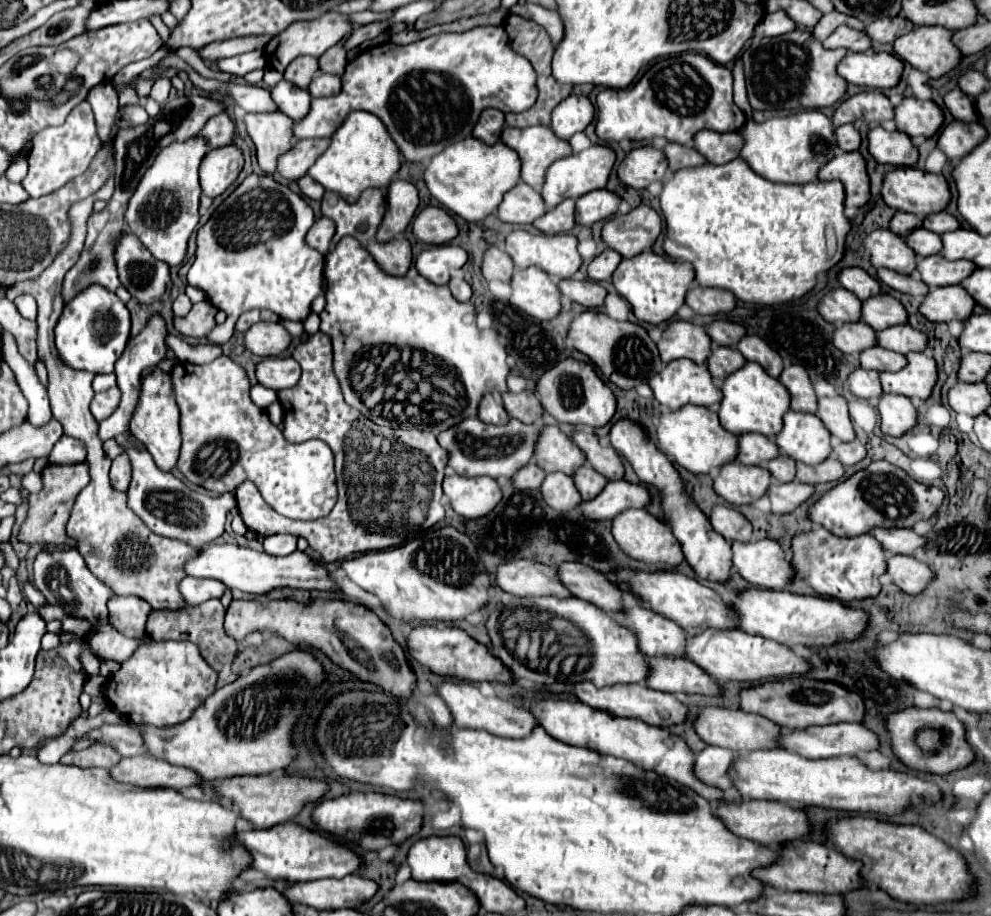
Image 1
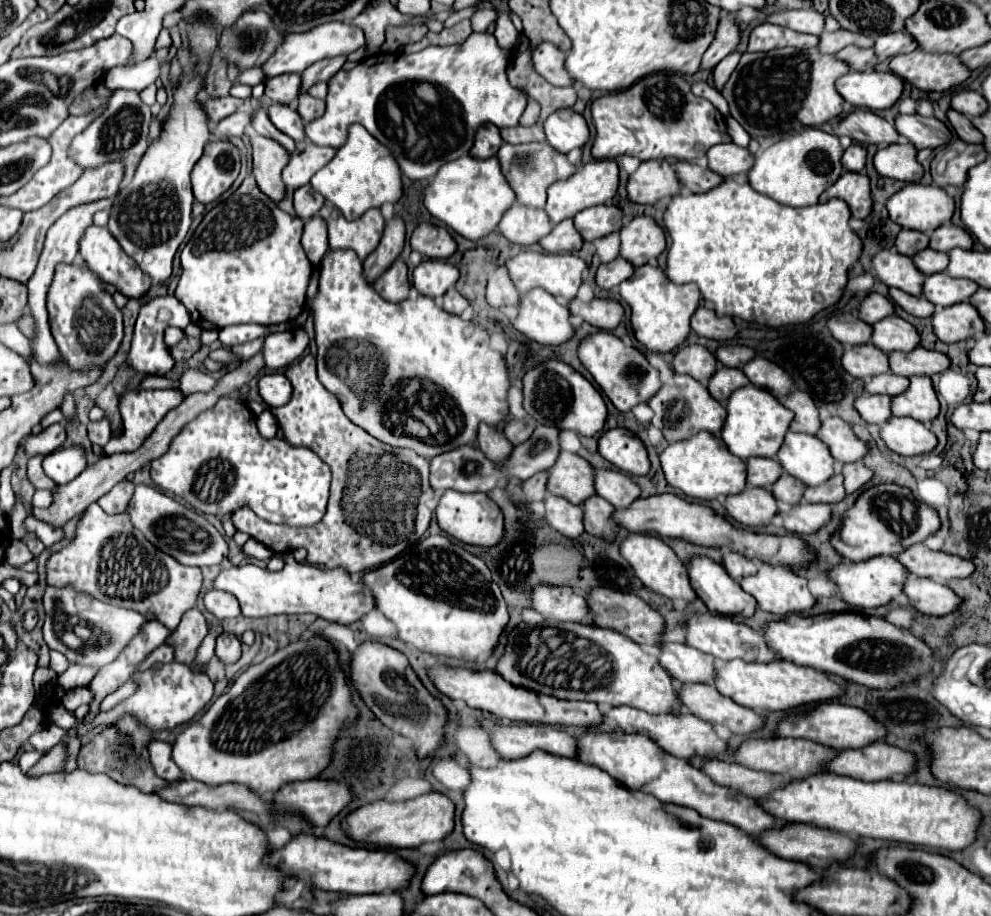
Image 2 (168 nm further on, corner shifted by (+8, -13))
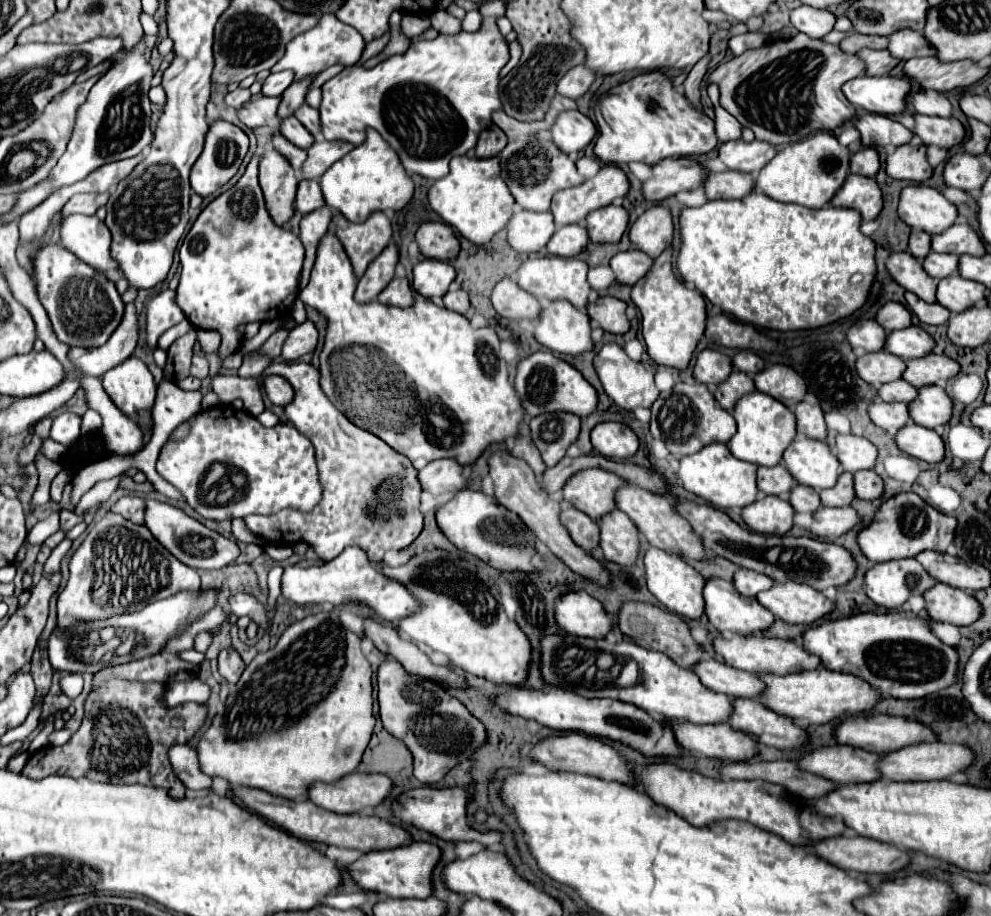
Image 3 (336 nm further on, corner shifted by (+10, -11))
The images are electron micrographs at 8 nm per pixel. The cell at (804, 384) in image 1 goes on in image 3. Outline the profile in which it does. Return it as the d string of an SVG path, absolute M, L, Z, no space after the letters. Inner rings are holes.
M800 402L794 408L794 414L798 418L798 434L804 434L814 440L826 440L826 422L820 406Z

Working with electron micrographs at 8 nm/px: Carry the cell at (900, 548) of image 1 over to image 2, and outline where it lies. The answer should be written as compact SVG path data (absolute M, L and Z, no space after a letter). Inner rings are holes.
M912 544L896 558L910 574L926 576L926 578L938 576L938 580L944 580L944 582L950 578L970 576L970 572L974 572L972 570L974 566L968 560L962 560L952 554L928 550L924 544Z

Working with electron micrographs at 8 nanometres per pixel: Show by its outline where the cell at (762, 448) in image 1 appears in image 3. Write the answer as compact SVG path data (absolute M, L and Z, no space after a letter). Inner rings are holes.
M782 466L758 468L758 490L772 496L786 496L794 488L794 476Z

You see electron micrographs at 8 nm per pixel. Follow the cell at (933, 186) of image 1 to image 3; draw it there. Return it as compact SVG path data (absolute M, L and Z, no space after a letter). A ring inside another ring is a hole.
M920 184L902 190L898 214L908 226L934 236L948 230L956 222L958 210L938 190Z

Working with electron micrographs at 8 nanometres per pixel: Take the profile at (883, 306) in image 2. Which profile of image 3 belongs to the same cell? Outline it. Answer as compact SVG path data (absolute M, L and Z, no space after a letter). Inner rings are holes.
M888 302L878 310L876 322L880 326L886 328L886 332L894 332L894 330L904 330L912 324L912 316L908 312L908 308L904 304L898 302Z

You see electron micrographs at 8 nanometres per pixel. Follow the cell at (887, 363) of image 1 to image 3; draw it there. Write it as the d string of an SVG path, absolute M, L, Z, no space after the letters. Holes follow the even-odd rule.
M896 380L896 382L884 384L878 390L878 396L884 402L906 402L906 404L910 404L918 396L918 390L914 386L908 386L908 382L904 382L904 380Z

